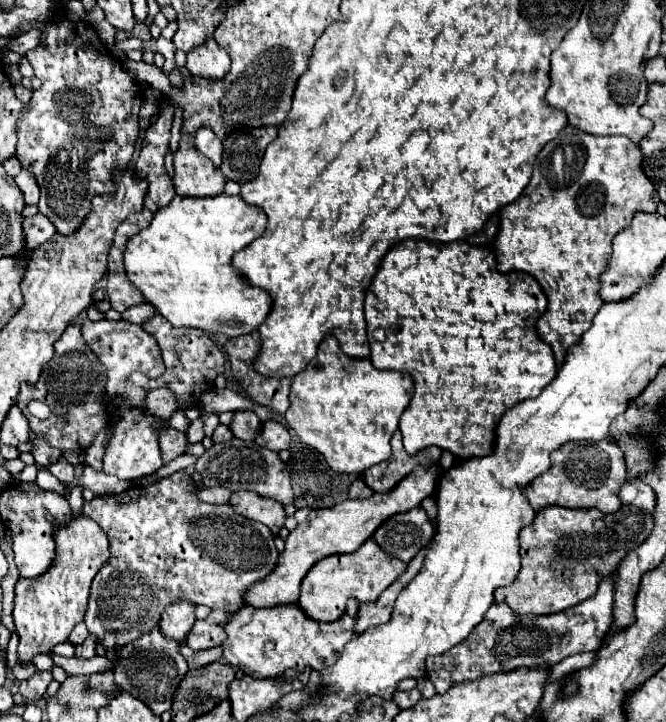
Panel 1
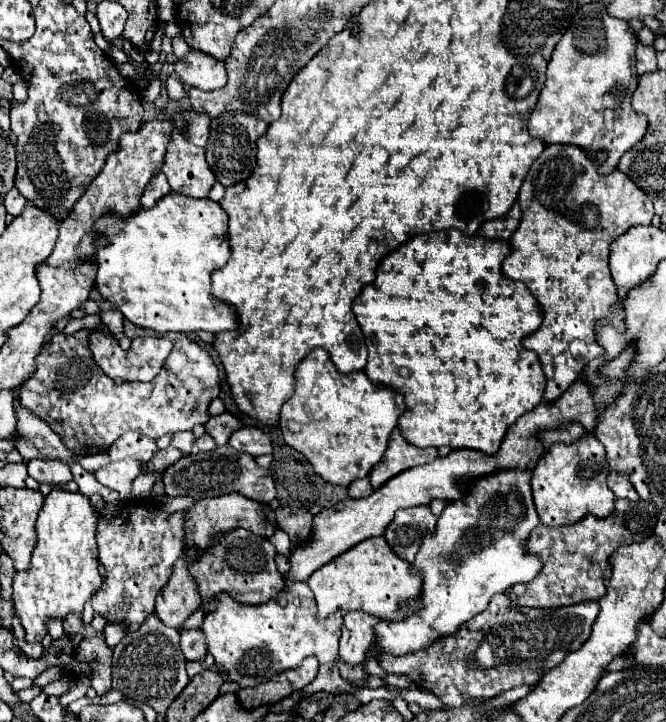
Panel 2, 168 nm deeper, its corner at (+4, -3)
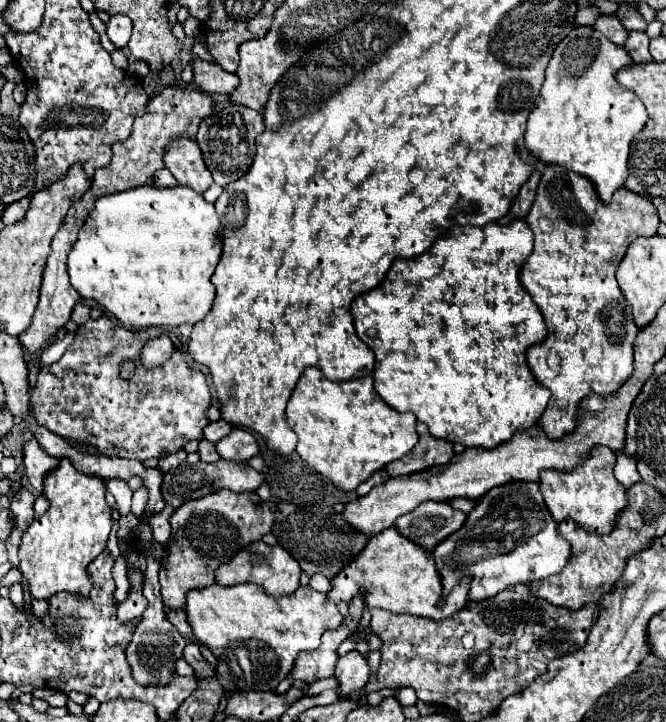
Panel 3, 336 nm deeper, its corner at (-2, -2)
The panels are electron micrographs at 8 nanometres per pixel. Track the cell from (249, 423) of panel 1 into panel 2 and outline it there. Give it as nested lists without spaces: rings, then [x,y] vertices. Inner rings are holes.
[[[224,412],[220,416],[212,416],[206,422],[206,432],[214,438],[214,442],[226,442],[228,444],[228,438],[240,426],[242,426],[242,422],[236,416],[232,416],[230,412]]]

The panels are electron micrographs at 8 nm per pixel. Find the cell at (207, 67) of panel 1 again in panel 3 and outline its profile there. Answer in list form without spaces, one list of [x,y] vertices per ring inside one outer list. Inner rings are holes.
[[[198,57],[192,59],[194,67],[194,83],[204,91],[204,93],[232,93],[238,87],[238,77],[234,73],[224,71],[218,63],[212,61],[202,61]]]

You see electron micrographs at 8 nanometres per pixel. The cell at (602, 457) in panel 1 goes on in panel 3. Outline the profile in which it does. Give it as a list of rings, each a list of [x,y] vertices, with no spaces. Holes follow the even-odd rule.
[[[594,445],[588,453],[588,457],[584,457],[580,461],[580,465],[576,465],[572,471],[556,471],[556,469],[548,469],[544,473],[540,473],[540,491],[544,495],[546,507],[552,513],[554,521],[562,521],[566,517],[570,517],[576,525],[580,525],[582,529],[586,529],[588,533],[608,533],[608,529],[612,529],[612,521],[616,519],[616,513],[620,509],[624,509],[626,505],[626,489],[616,481],[616,477],[612,475],[612,467],[616,463],[616,453],[604,445]]]

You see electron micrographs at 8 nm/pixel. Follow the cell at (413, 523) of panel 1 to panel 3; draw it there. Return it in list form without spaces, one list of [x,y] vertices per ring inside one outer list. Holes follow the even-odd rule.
[[[424,501],[412,513],[406,513],[396,519],[396,529],[400,535],[412,543],[432,551],[448,533],[454,533],[464,523],[464,513],[452,509],[448,503]]]

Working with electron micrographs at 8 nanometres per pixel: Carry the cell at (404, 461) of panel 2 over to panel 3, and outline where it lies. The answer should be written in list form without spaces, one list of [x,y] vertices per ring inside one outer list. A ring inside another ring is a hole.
[[[418,423],[416,429],[418,429],[418,435],[420,435],[416,447],[410,453],[406,453],[402,459],[386,465],[386,471],[388,471],[390,477],[408,475],[412,471],[418,473],[418,471],[430,469],[434,465],[444,465],[452,459],[452,455],[454,455],[452,443],[432,437],[424,423]]]

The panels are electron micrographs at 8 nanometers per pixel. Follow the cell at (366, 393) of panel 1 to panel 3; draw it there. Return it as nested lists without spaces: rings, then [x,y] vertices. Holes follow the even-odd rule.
[[[318,367],[304,369],[288,401],[286,417],[298,435],[296,453],[344,491],[354,491],[374,471],[406,455],[418,439],[416,417],[384,403],[374,391],[370,375],[334,383]]]

